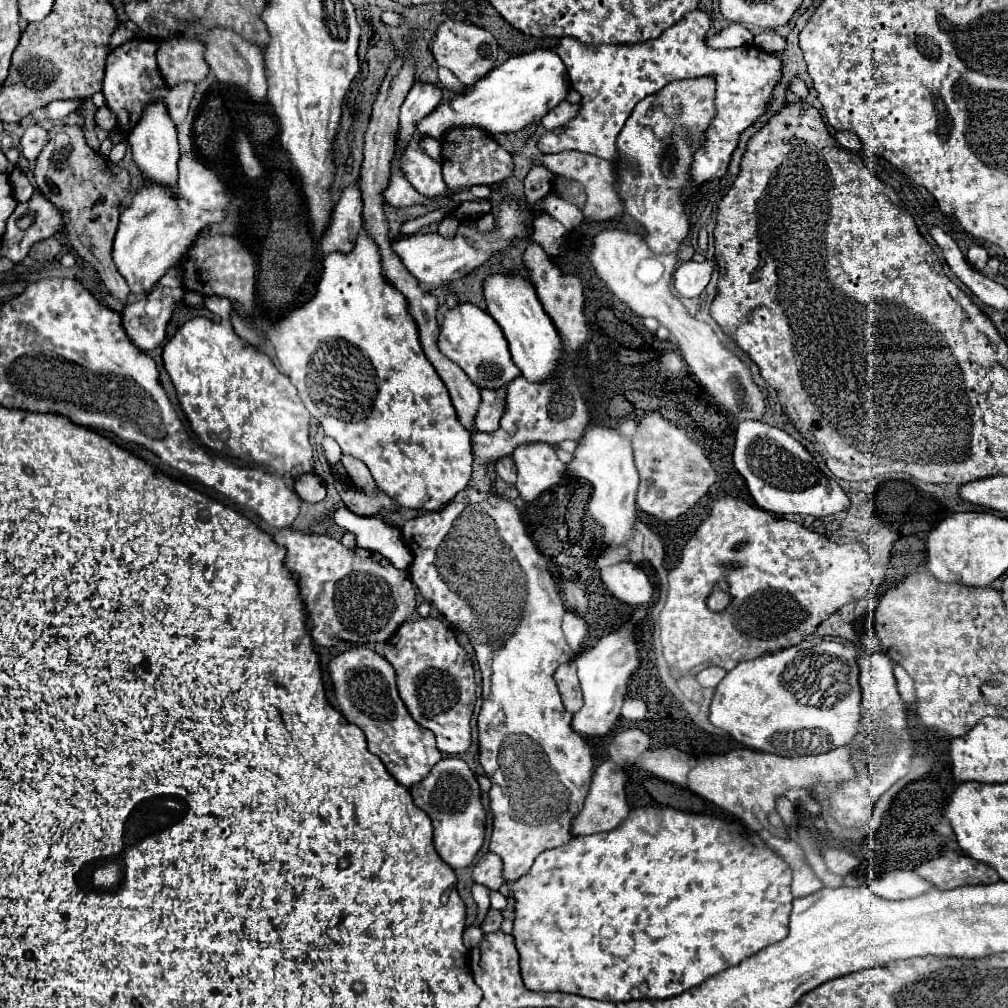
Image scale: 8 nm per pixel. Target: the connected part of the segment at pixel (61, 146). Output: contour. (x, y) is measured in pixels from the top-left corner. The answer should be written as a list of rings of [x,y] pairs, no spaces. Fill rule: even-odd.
[[[64,124],[48,130],[48,144],[36,158],[34,178],[38,190],[46,194],[48,200],[62,210],[66,232],[74,250],[98,270],[110,294],[118,298],[122,304],[126,304],[126,296],[130,294],[130,288],[126,280],[122,280],[122,276],[118,274],[112,262],[112,242],[120,216],[118,202],[130,192],[128,172],[112,164],[108,158],[96,154],[86,144],[80,126]]]

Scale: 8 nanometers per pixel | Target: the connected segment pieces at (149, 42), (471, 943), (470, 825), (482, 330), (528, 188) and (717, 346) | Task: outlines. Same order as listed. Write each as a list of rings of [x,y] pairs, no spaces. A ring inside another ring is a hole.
[[[132,38],[128,44],[114,48],[106,58],[106,76],[104,76],[104,90],[106,104],[112,112],[118,114],[118,128],[128,134],[134,124],[138,124],[138,116],[142,116],[142,108],[154,100],[162,100],[168,106],[168,112],[176,126],[186,118],[190,100],[194,96],[194,84],[178,84],[174,88],[166,86],[158,72],[156,64],[156,42],[152,38]]]
[[[472,926],[472,928],[468,928],[468,930],[464,932],[464,946],[466,946],[468,950],[472,950],[480,940],[482,940],[482,930],[480,930],[478,926]]]
[[[444,756],[430,774],[410,788],[414,804],[422,808],[434,826],[434,848],[450,868],[466,868],[474,862],[484,842],[486,810],[480,800],[480,788],[468,764],[454,756]]]
[[[458,304],[456,308],[446,312],[444,322],[440,326],[438,346],[480,388],[496,390],[506,386],[516,376],[520,376],[520,368],[512,362],[502,328],[496,324],[496,320],[488,312],[480,310],[474,304]]]
[[[535,166],[524,179],[524,195],[529,204],[538,202],[552,190],[555,175],[543,166]]]
[[[604,230],[594,238],[594,248],[590,254],[590,260],[598,272],[598,276],[610,286],[610,290],[622,300],[626,302],[638,316],[656,316],[660,320],[662,326],[670,328],[672,334],[678,334],[678,340],[684,340],[682,352],[684,352],[684,360],[690,366],[692,374],[696,376],[696,380],[704,386],[704,390],[710,392],[710,396],[724,406],[738,422],[744,420],[764,420],[766,414],[766,402],[764,402],[764,394],[758,388],[758,384],[754,382],[748,364],[744,364],[738,356],[734,356],[714,334],[714,330],[704,324],[704,322],[696,322],[692,316],[688,316],[686,308],[682,306],[680,300],[676,300],[670,292],[670,282],[672,282],[672,270],[676,264],[676,254],[668,254],[668,256],[658,256],[654,252],[650,252],[650,248],[646,246],[644,238],[640,238],[634,232],[626,232],[626,230]],[[654,258],[662,264],[662,274],[658,276],[658,280],[650,280],[646,278],[646,282],[638,276],[638,268],[642,264],[642,260]]]

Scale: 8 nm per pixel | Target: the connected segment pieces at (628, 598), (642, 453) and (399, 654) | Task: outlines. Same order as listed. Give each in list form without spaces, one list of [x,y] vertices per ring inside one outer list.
[[[622,562],[608,568],[602,568],[602,580],[612,596],[622,600],[632,608],[646,608],[650,610],[654,598],[654,586],[648,580],[646,572],[632,564]]]
[[[656,412],[640,420],[632,438],[632,448],[640,474],[636,504],[646,514],[652,514],[660,520],[674,520],[686,514],[716,482],[716,472],[704,450],[694,444],[682,428],[674,426]]]
[[[436,618],[406,620],[384,646],[384,658],[396,670],[396,684],[410,716],[434,732],[442,754],[462,754],[472,742],[472,714],[476,706],[474,666],[458,644],[454,630]]]

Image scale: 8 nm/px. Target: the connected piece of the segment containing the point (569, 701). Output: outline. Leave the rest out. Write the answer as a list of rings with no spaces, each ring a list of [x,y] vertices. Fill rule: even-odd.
[[[574,660],[562,664],[556,674],[554,680],[558,684],[564,708],[568,712],[578,712],[578,708],[582,706],[582,692],[580,692],[580,684],[578,684],[578,676],[576,676],[576,668],[574,668]]]

